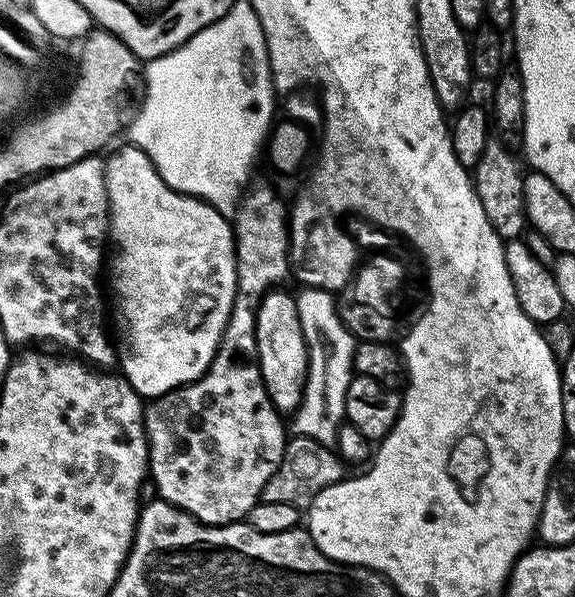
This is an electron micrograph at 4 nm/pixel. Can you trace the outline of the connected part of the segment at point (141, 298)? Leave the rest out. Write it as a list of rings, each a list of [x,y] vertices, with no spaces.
[[[125,143],[125,148],[120,148],[112,157],[106,160],[106,179],[108,182],[108,240],[110,241],[110,260],[112,265],[107,265],[106,276],[112,279],[112,292],[116,295],[116,308],[120,311],[120,368],[125,380],[130,387],[142,398],[155,398],[164,396],[173,388],[183,388],[184,385],[200,379],[204,371],[212,365],[216,351],[220,349],[220,339],[228,325],[232,313],[232,303],[236,301],[236,242],[234,228],[223,211],[215,204],[209,204],[198,196],[188,196],[184,192],[175,192],[156,171],[152,159],[135,144]]]

